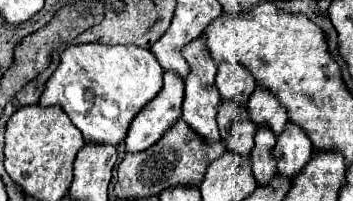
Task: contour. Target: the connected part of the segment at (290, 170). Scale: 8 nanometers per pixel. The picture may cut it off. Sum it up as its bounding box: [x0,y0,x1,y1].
[272,122,312,180]

